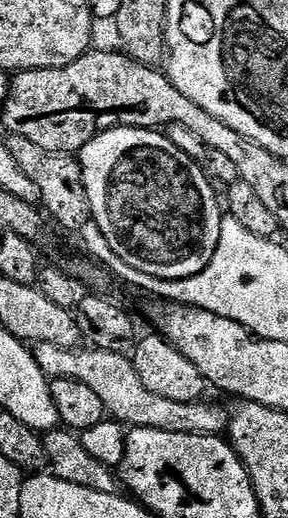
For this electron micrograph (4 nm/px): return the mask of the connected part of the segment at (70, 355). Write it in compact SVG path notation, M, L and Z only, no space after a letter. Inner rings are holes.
M47 343L33 344L32 352L36 363L51 380L75 379L92 389L103 402L103 409L109 418L117 419L127 428L164 429L164 433L188 433L189 435L221 436L228 427L227 412L222 412L214 403L199 401L167 401L165 397L151 393L148 385L140 381L133 358L120 353L108 353L99 347L87 346L86 351L73 347L57 347Z

